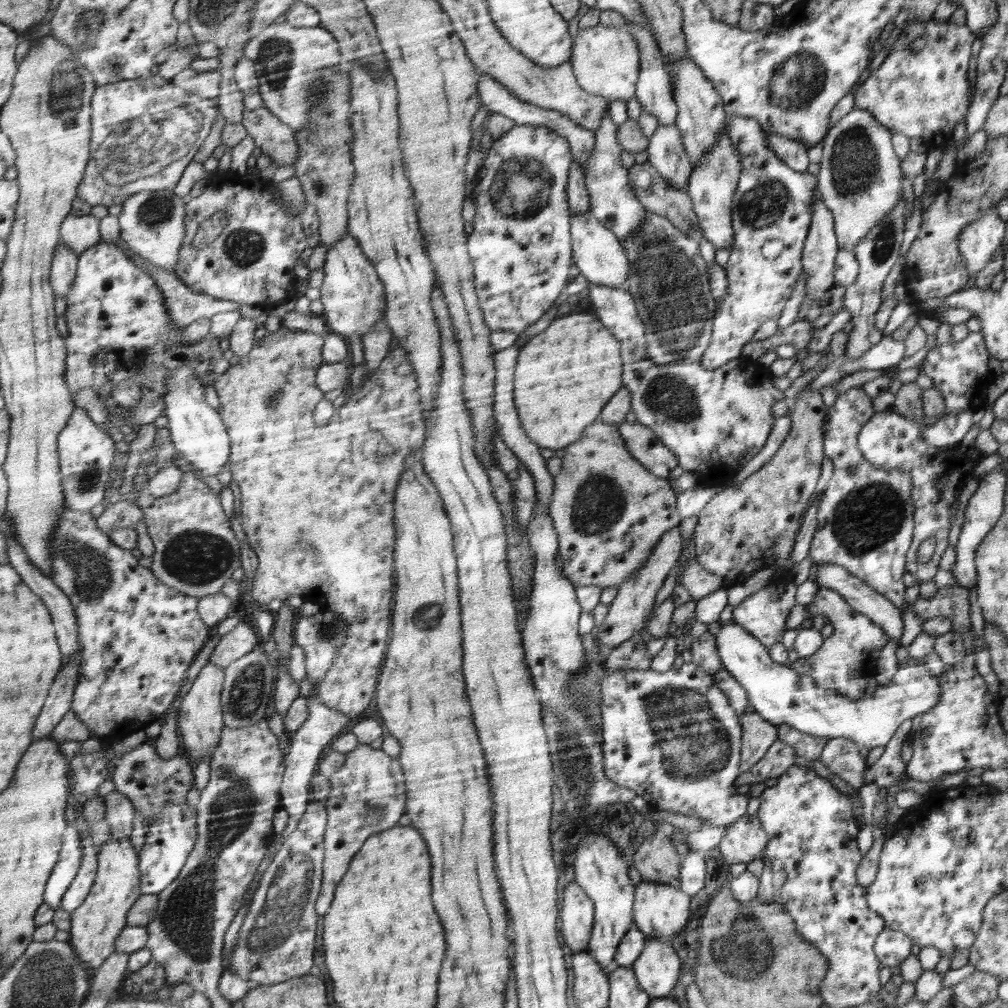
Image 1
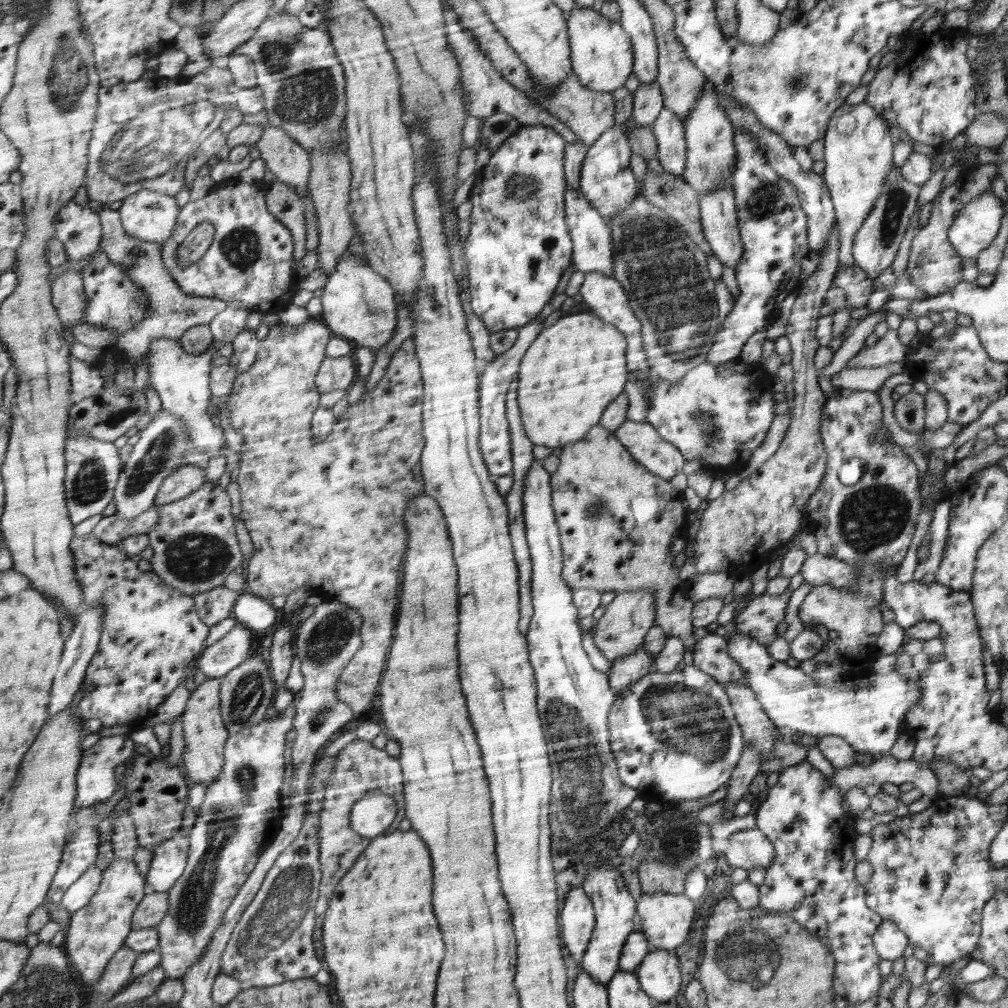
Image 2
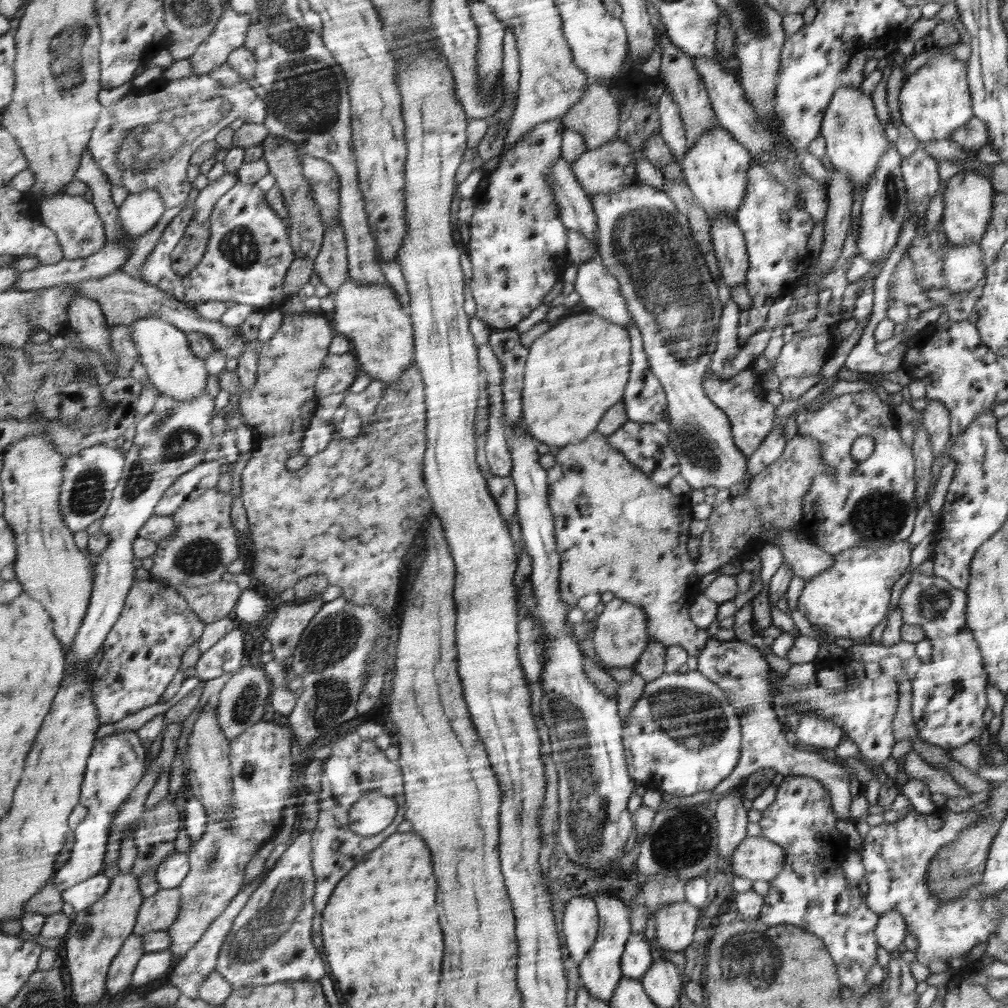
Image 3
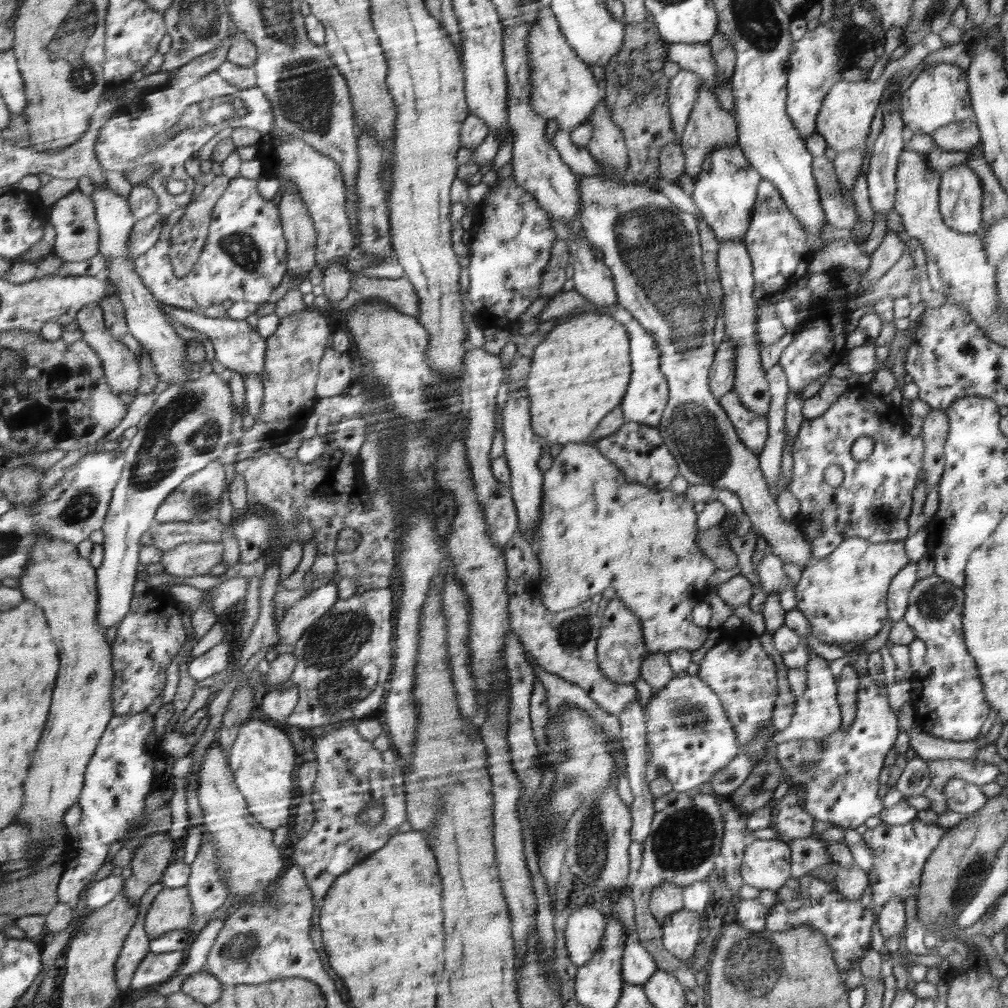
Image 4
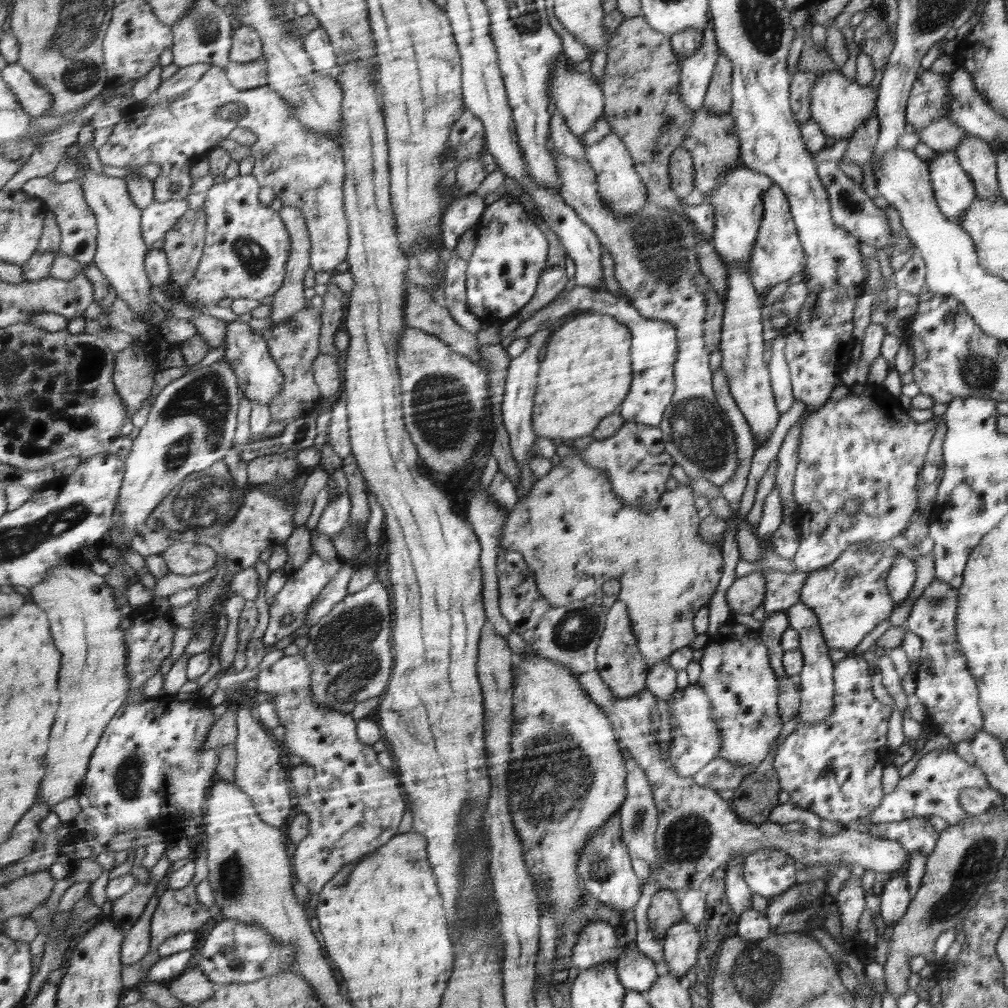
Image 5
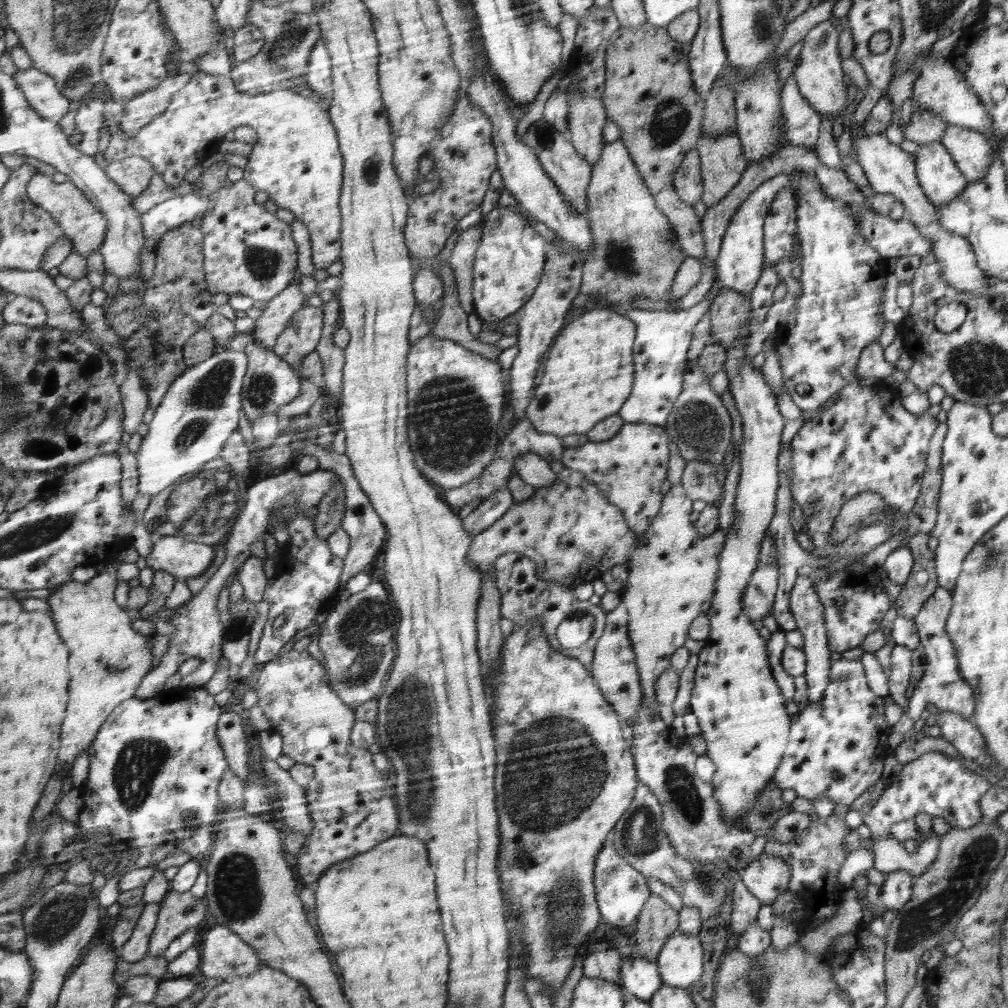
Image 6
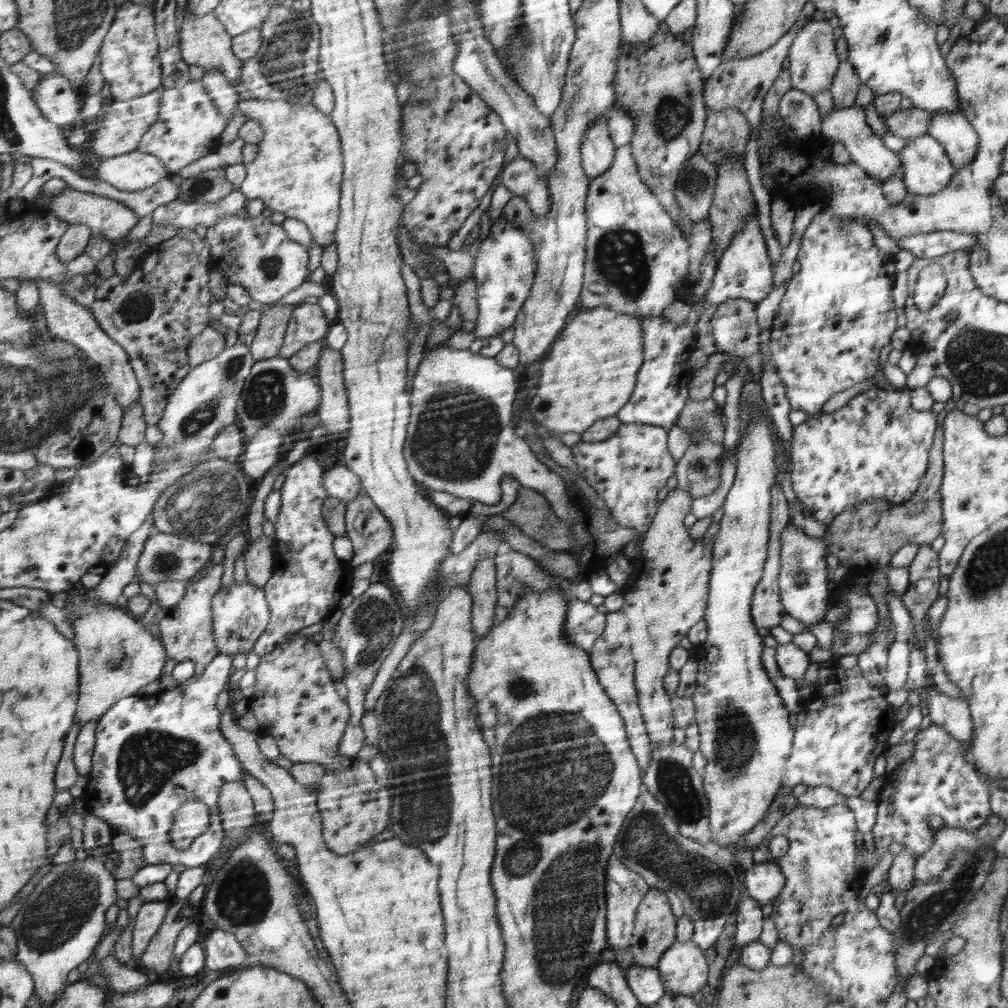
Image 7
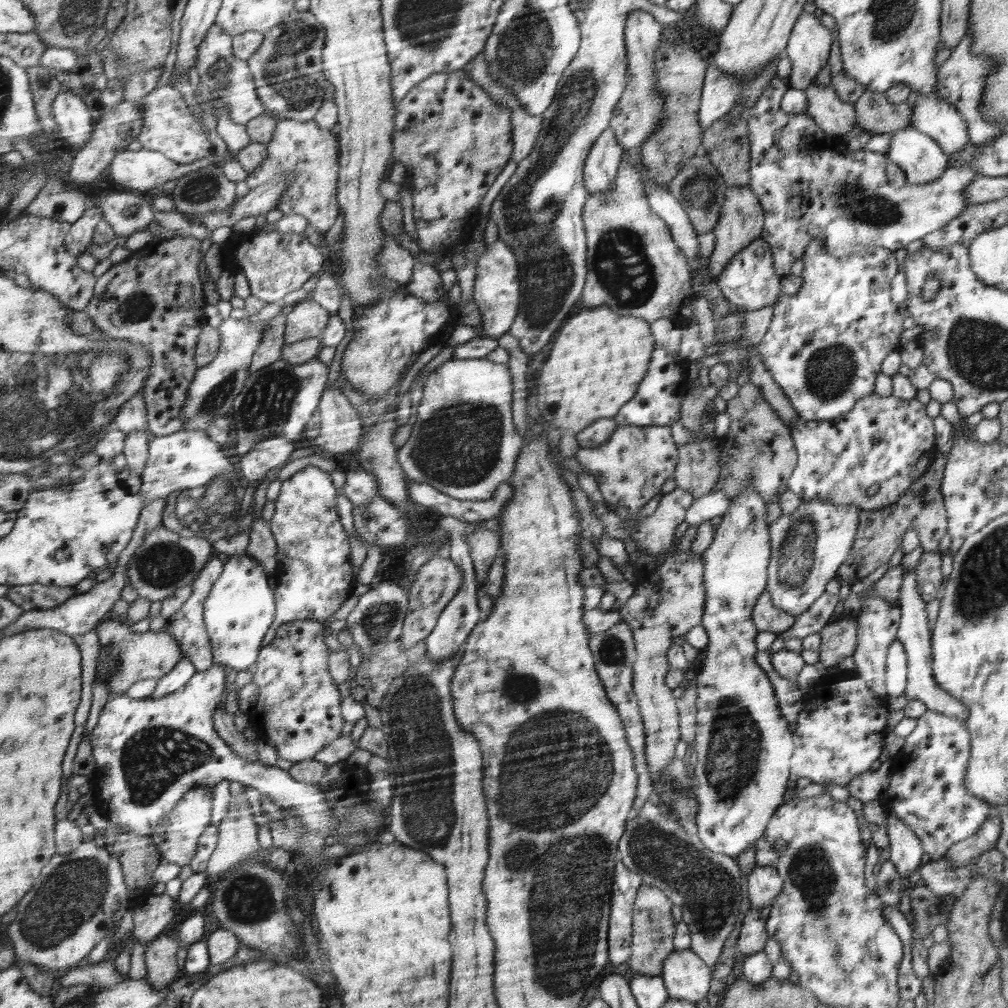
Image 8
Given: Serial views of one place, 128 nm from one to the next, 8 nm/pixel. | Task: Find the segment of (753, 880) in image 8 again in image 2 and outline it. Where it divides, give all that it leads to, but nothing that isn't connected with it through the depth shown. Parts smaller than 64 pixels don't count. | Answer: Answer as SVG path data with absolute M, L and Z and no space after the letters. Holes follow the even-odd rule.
M754 827L752 830L740 830L730 835L729 846L723 854L732 869L766 870L777 858L777 849L765 833Z

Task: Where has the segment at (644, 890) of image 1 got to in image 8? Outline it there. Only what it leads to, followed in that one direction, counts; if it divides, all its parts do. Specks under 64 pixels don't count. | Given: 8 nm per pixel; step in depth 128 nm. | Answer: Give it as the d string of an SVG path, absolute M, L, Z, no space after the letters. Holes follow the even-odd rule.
M689 949L675 951L665 961L664 981L669 999L698 1003L710 990L710 970L700 956Z

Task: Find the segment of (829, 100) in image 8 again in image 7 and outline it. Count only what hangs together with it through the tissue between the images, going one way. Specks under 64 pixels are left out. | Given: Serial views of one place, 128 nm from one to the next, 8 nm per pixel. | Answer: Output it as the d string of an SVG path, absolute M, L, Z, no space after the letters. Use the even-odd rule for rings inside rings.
M854 105L850 108L833 108L823 118L821 117L821 130L819 135L830 140L833 143L842 142L848 152L850 152L851 160L854 163L862 165L870 176L878 177L888 181L898 175L899 172L904 172L901 157L898 153L891 151L883 142L883 136L876 136L869 125L866 123L865 110L862 107Z

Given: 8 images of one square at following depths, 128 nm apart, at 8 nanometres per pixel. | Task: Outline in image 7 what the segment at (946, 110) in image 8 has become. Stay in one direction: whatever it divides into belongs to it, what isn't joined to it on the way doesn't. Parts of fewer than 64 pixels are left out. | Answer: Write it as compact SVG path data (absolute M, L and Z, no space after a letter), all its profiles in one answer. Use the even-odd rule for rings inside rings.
M929 112L928 134L941 141L957 169L974 162L980 137L972 122L960 112Z

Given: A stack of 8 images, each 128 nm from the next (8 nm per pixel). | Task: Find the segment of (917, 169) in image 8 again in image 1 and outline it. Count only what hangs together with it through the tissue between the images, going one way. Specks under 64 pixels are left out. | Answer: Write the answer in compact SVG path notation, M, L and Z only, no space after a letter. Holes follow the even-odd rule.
M990 211L962 229L959 250L970 273L977 274L986 268L986 263L992 260L994 253L1002 246L1004 221L997 211Z

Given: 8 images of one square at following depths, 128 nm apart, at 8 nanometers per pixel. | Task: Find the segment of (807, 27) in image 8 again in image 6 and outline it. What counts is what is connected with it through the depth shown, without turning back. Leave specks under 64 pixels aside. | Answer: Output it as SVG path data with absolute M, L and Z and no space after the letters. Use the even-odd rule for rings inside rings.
M825 21L814 26L801 41L802 50L795 59L792 74L796 80L796 86L798 86L800 94L808 100L820 116L830 114L836 119L840 111L849 104L846 76L840 65L842 59L838 49L839 33L829 21Z

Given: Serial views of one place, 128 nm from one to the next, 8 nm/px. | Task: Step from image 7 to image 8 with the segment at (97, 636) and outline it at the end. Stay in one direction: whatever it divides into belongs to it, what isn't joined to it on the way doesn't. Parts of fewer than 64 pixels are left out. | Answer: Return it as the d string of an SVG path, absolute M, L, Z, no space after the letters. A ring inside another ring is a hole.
M115 615L105 619L97 629L100 639L101 651L104 647L110 647L114 654L120 655L120 670L112 678L110 687L112 687L112 697L114 695L127 694L128 690L146 678L161 679L170 674L182 660L186 659L185 648L174 633L166 630L146 631L137 633L132 630L132 623L126 618L118 618Z

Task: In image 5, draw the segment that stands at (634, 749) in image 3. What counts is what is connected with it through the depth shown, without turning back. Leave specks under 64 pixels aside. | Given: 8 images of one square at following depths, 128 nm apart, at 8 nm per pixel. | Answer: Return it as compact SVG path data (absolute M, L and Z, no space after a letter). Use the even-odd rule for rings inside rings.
M688 684L686 688L677 688L673 697L672 705L667 706L667 719L663 720L664 736L668 745L668 756L674 763L674 769L682 778L692 777L706 766L710 760L721 754L722 741L718 722L714 720L713 705L710 698L700 685Z

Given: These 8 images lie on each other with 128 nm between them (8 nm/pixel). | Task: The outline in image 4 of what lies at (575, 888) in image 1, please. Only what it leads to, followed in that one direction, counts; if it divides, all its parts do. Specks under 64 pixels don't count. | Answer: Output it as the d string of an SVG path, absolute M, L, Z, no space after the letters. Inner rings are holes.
M580 906L572 912L565 930L565 946L570 962L577 968L593 959L604 938L606 917L592 906Z

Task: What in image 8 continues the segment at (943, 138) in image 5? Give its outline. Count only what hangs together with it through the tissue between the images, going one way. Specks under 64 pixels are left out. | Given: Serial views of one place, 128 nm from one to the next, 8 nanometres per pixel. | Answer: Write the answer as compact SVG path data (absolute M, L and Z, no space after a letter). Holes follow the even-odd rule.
M866 91L860 100L853 104L856 112L856 126L862 130L868 130L872 133L896 133L904 128L911 127L911 106L907 101L901 102L899 105L893 105L887 100L885 92Z

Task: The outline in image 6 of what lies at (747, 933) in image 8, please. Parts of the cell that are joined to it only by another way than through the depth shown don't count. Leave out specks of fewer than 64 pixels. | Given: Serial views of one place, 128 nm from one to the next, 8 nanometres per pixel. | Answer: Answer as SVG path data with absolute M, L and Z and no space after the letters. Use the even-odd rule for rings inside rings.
M741 879L734 887L731 898L733 910L730 928L734 934L742 935L748 926L757 922L758 912L763 903L746 888Z

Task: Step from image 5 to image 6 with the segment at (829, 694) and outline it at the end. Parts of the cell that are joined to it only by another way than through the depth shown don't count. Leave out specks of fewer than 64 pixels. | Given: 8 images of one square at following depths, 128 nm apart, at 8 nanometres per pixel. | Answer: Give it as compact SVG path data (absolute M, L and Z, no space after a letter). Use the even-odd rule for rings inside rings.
M807 575L796 577L790 594L789 607L792 616L796 621L796 628L804 637L804 644L801 647L806 657L806 668L804 677L807 684L808 700L810 705L821 702L825 696L826 687L829 686L830 650L828 646L828 630L825 628L825 606L817 594L816 579L812 580Z

